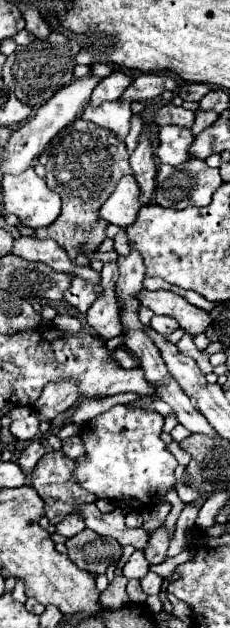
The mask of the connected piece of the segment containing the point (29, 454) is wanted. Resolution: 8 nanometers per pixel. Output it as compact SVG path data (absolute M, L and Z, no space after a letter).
M31 442L27 448L23 448L17 464L21 466L21 470L23 470L25 474L31 474L33 468L35 468L35 464L37 464L37 460L39 460L43 454L45 454L45 448L43 448L39 442Z

